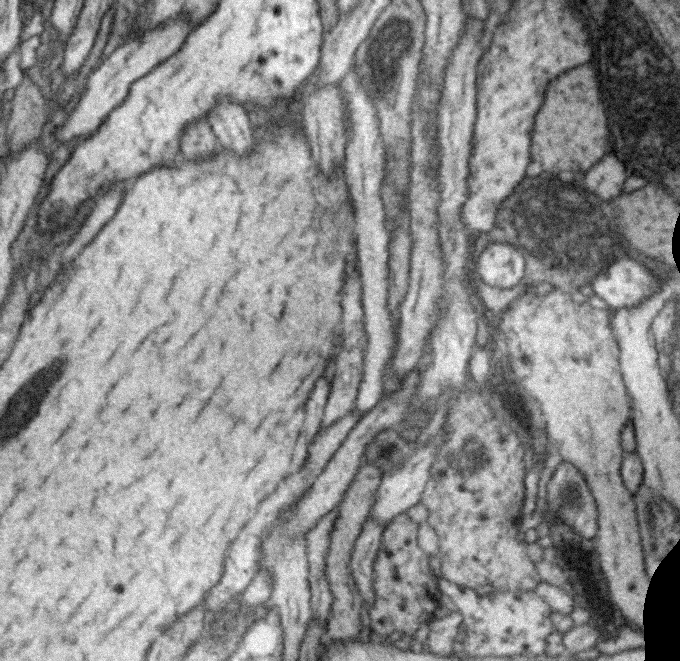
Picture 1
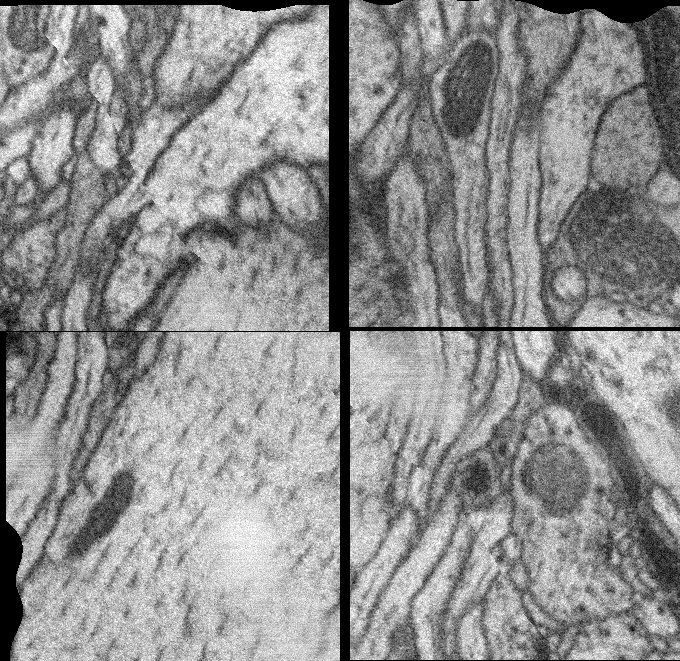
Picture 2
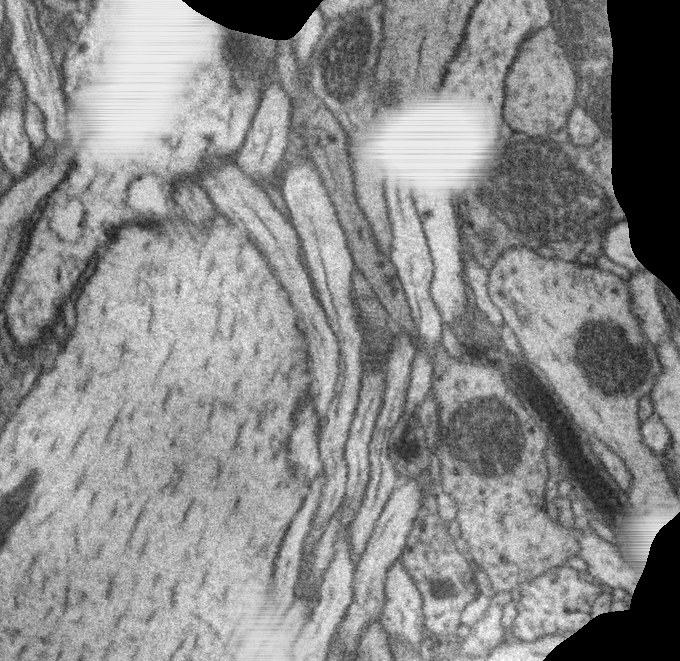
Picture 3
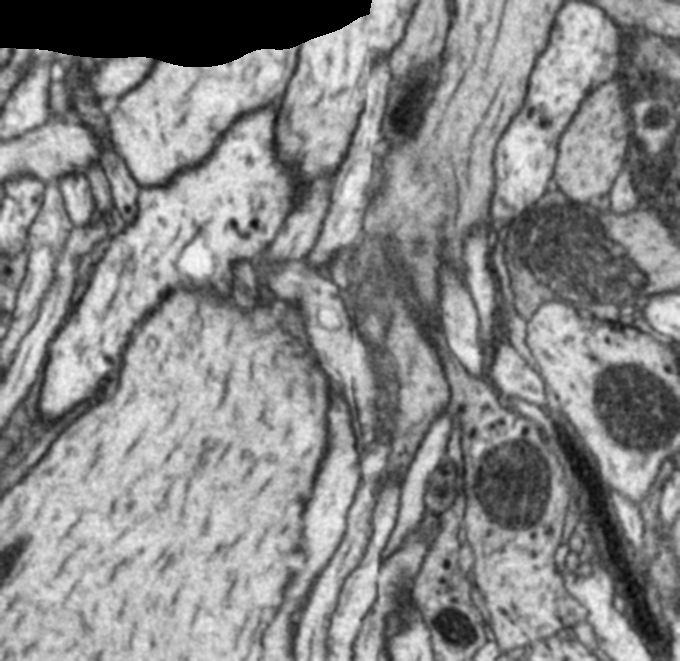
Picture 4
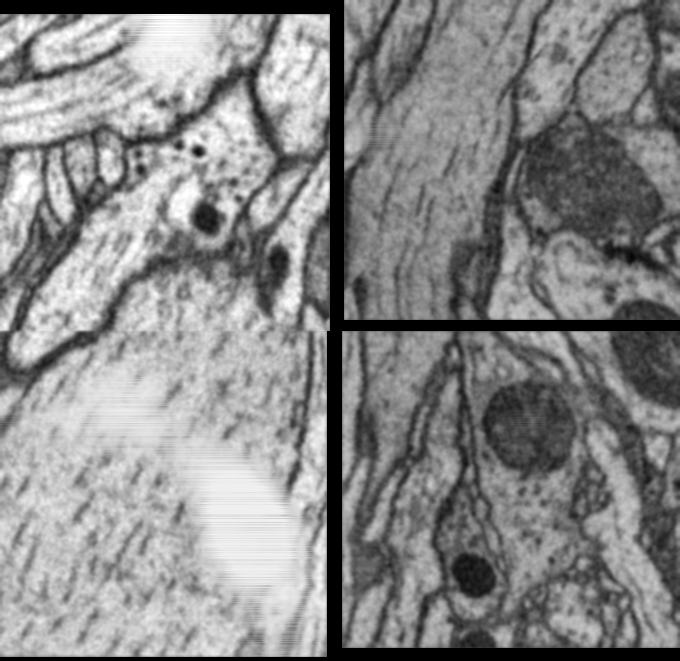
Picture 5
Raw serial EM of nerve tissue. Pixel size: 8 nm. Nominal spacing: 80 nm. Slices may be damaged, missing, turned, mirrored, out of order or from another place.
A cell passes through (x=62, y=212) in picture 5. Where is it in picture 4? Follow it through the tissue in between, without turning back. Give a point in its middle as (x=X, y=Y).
(x=79, y=207)

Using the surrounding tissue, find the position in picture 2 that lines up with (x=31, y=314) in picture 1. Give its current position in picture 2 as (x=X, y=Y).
(x=127, y=386)

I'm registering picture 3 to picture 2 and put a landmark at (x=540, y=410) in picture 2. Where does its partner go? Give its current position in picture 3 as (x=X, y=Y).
(x=465, y=375)

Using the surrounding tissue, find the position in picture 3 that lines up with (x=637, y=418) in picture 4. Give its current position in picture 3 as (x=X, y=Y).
(x=611, y=371)

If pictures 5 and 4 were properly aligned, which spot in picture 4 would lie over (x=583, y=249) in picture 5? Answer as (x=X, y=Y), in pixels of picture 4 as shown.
(x=571, y=316)

